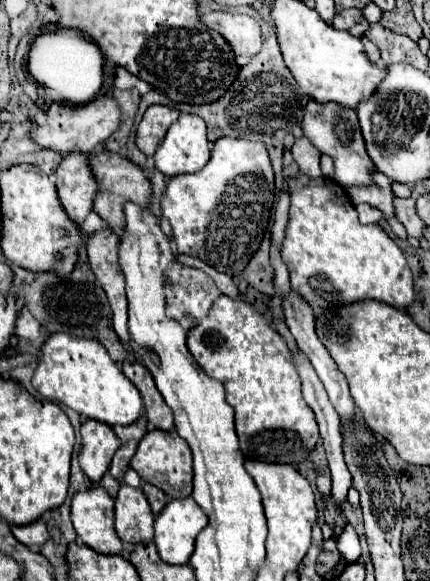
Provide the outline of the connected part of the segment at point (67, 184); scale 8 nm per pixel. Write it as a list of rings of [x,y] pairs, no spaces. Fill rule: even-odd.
[[[70,153],[62,159],[56,169],[56,189],[62,209],[82,231],[82,224],[92,211],[92,199],[96,195],[96,179],[92,177],[84,155]]]

